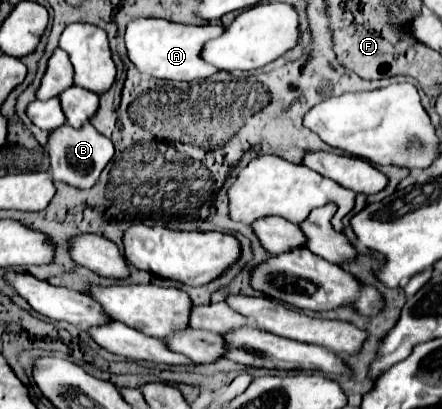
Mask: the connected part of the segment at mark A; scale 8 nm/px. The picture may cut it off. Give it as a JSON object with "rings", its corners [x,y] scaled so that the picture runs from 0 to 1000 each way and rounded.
{"rings":[[[308,46],[285,71],[285,120],[294,149],[312,164],[317,178],[344,183],[376,198],[459,198],[493,178],[498,169],[466,154],[452,130],[475,95],[489,95],[507,81],[502,61],[416,61],[389,56],[376,46]]]}

